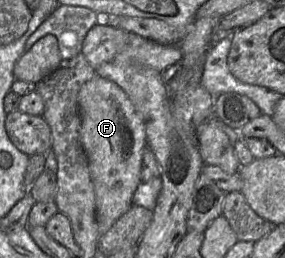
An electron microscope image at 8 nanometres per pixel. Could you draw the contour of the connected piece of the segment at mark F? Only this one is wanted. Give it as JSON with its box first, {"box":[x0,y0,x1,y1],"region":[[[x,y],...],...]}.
{"box":[77,74,145,234],"region":[[[97,74],[81,86],[77,102],[81,117],[81,143],[95,192],[98,231],[104,234],[133,205],[133,194],[141,183],[145,126],[121,87]]]}

